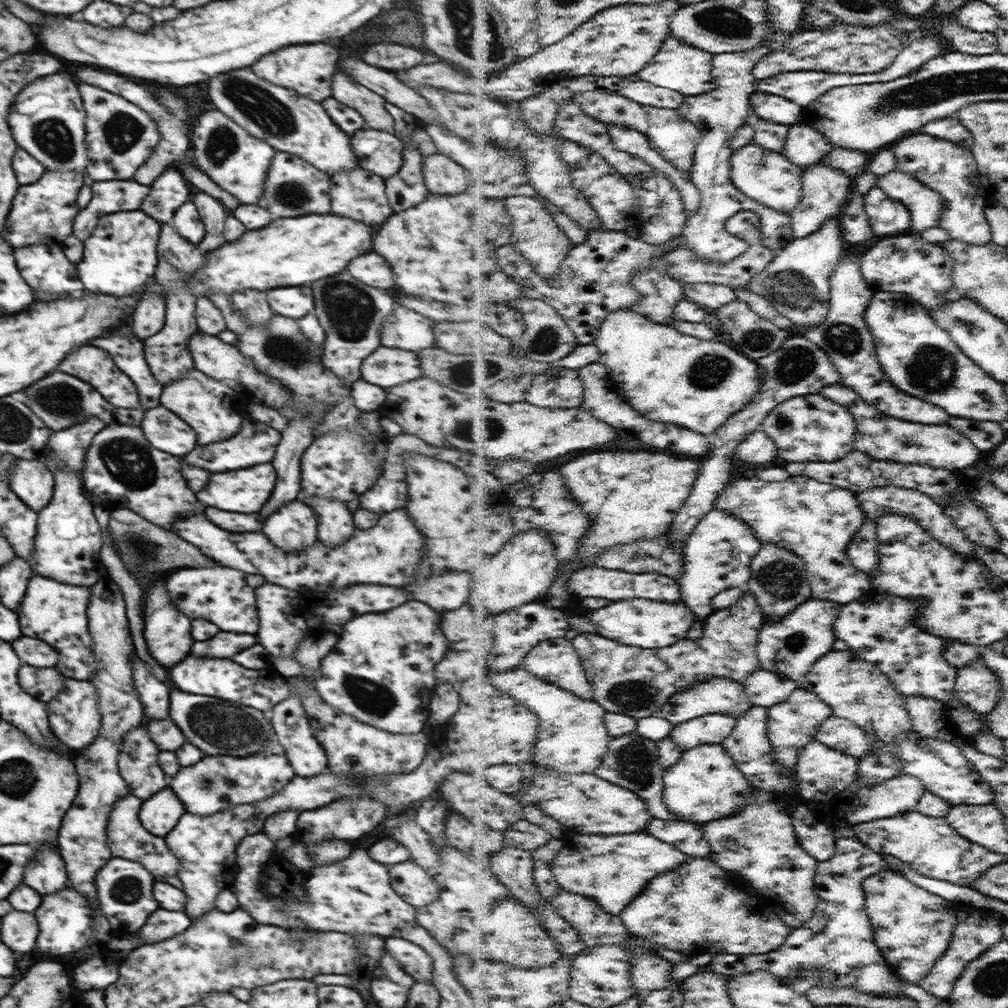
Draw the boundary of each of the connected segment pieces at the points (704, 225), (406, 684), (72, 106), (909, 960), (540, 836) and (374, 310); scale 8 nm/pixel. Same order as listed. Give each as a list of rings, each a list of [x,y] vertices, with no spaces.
[[[761,46],[744,52],[723,52],[715,55],[713,73],[718,88],[706,95],[687,95],[686,102],[679,108],[679,111],[694,121],[703,132],[703,139],[697,150],[697,163],[691,172],[693,181],[701,188],[703,201],[699,214],[689,217],[684,234],[663,244],[663,248],[689,244],[701,258],[726,266],[750,250],[748,240],[728,232],[728,220],[742,210],[752,210],[760,216],[762,242],[768,248],[781,251],[795,241],[793,216],[748,196],[737,187],[733,179],[733,138],[756,116],[753,96],[758,91],[759,80],[754,74],[754,69],[772,51],[771,46]]]
[[[408,600],[386,612],[352,618],[343,624],[342,634],[332,652],[322,659],[315,690],[326,704],[362,724],[396,734],[418,734],[430,716],[430,694],[436,685],[435,666],[444,658],[450,645],[442,632],[441,619],[442,613],[416,600]]]
[[[60,72],[29,82],[17,94],[7,114],[12,136],[20,148],[48,170],[78,170],[82,174],[90,160],[85,145],[85,110],[76,82]]]
[[[894,869],[878,872],[878,875],[866,880],[865,891],[868,913],[882,952],[902,979],[920,984],[952,942],[959,919],[958,905],[928,892]]]
[[[526,819],[513,824],[505,833],[507,847],[534,852],[554,839],[554,836],[546,828],[542,828],[538,824],[532,824],[530,820]]]
[[[346,272],[316,280],[312,284],[312,292],[316,304],[312,313],[316,314],[326,335],[323,342],[322,365],[342,380],[346,389],[351,389],[351,385],[361,379],[362,361],[380,346],[382,323],[394,310],[396,300],[390,294],[386,294],[386,290],[362,284]]]

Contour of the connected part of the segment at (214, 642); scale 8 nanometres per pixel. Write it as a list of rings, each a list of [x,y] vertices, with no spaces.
[[[220,632],[212,640],[196,642],[192,646],[194,656],[210,656],[210,658],[232,658],[236,652],[242,652],[256,644],[256,636],[250,634],[234,634],[234,632]]]

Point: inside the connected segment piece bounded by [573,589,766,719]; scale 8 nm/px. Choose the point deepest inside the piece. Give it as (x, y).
(630, 680)

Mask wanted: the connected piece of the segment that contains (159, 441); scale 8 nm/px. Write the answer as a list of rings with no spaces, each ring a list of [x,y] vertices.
[[[157,406],[146,409],[140,428],[150,446],[172,456],[186,456],[196,448],[196,432],[170,410]]]

